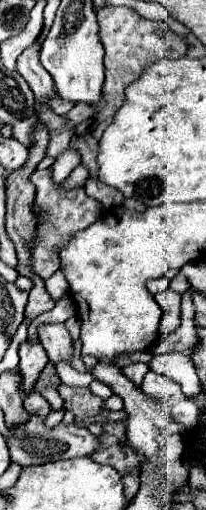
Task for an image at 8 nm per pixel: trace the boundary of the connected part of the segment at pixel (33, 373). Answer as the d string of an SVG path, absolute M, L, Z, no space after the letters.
M30 341L20 343L20 363L18 363L18 371L22 375L22 387L24 387L24 395L28 395L34 389L34 383L40 375L40 371L46 367L48 363L48 355L42 349L40 343L32 345Z

